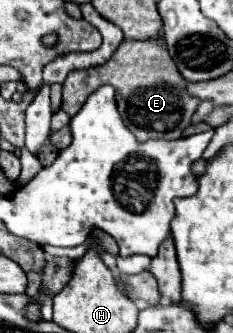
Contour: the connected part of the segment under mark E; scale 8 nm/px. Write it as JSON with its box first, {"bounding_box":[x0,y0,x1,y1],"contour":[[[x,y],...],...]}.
{"bounding_box":[61,40,199,140],"contour":[[[123,40],[115,50],[113,58],[105,62],[105,66],[91,70],[75,70],[63,82],[63,104],[61,110],[71,118],[81,110],[89,94],[93,94],[99,86],[111,84],[115,88],[115,100],[119,114],[125,126],[139,140],[177,140],[183,130],[191,124],[191,116],[195,114],[199,102],[197,98],[189,98],[185,94],[185,78],[181,78],[175,62],[169,58],[167,50],[161,48],[161,42],[141,42],[141,40]]]}

